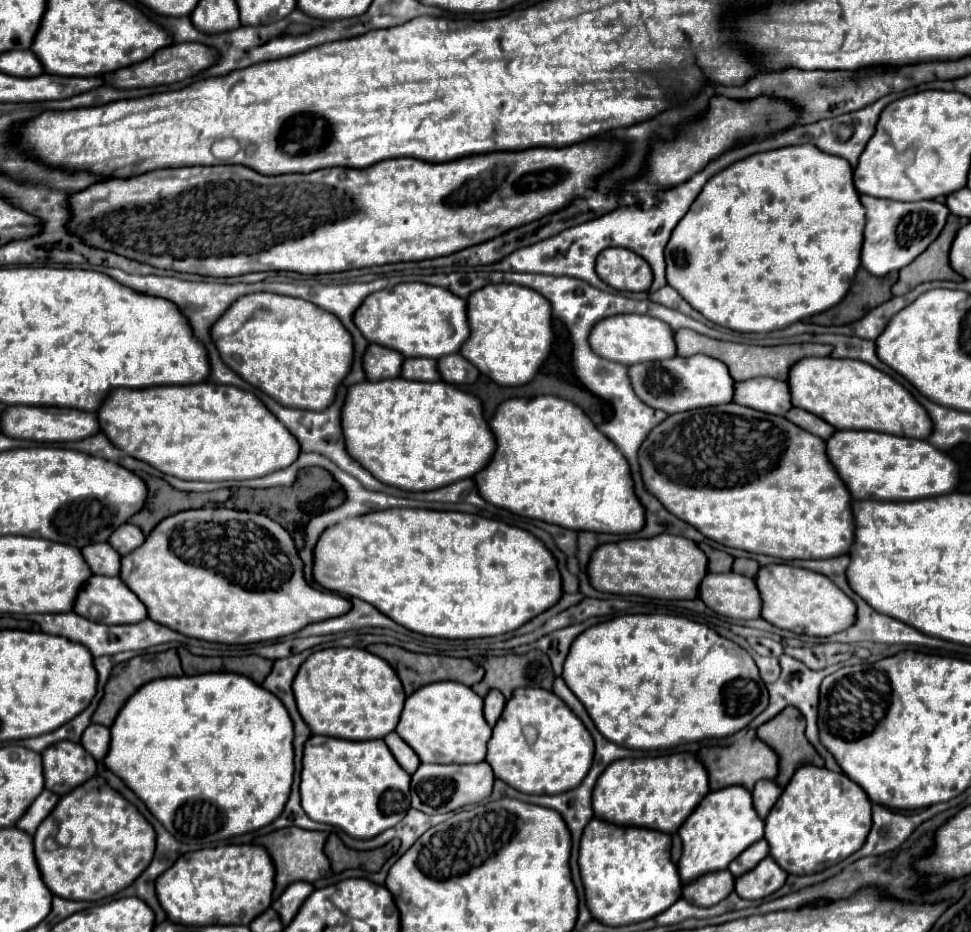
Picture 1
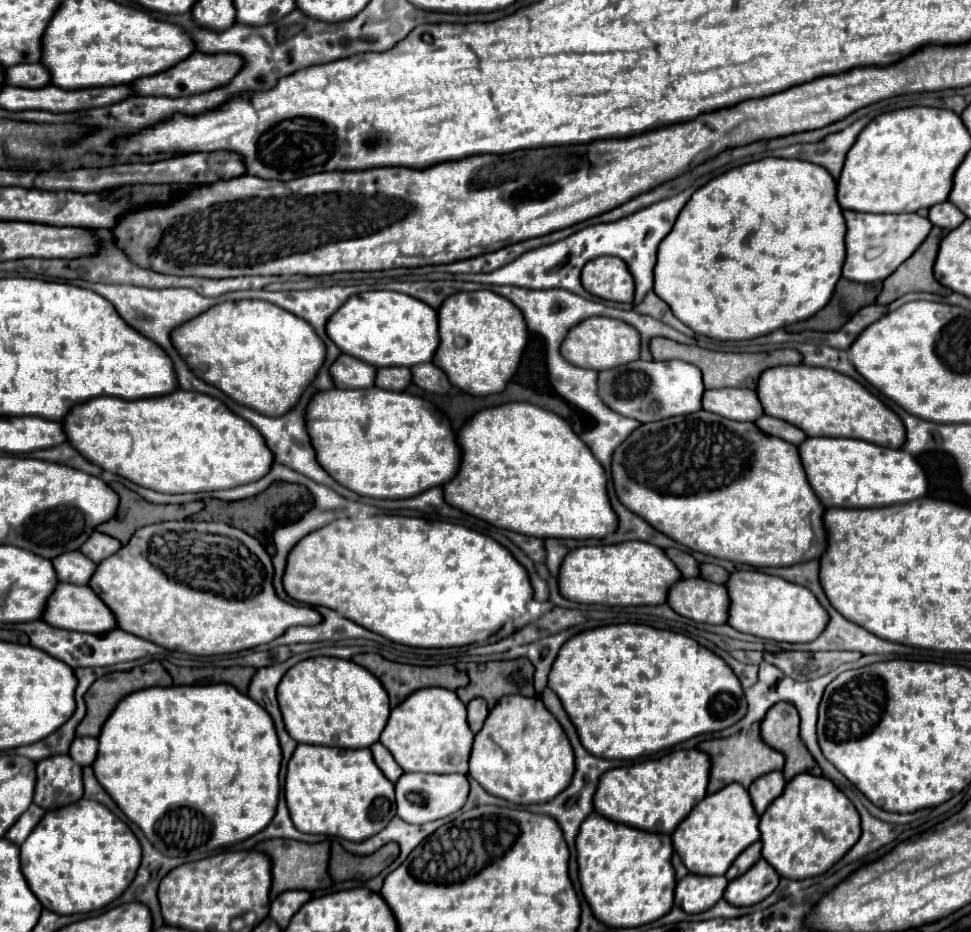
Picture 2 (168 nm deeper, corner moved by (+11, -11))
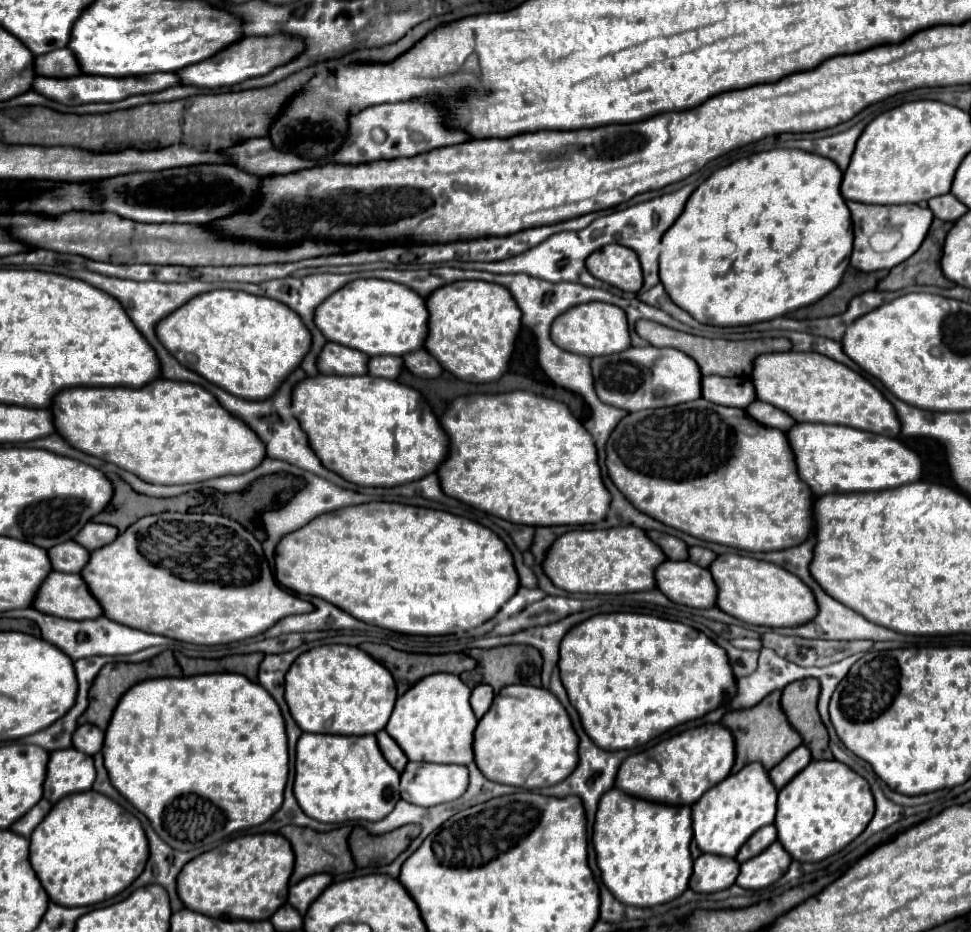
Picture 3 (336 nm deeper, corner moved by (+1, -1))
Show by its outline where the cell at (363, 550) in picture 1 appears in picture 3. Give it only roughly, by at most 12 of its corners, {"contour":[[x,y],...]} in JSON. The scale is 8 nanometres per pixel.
{"contour":[[334,510],[276,578],[362,622],[468,632],[520,588],[490,528]]}

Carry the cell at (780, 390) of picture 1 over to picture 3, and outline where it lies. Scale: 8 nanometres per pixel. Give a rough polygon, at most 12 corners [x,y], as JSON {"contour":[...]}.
{"contour":[[702,378],[702,396],[748,408],[756,400],[750,378]]}

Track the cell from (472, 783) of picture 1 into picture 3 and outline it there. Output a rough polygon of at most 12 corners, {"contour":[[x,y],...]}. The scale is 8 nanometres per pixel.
{"contour":[[408,762],[402,800],[432,808],[460,798],[468,768]]}

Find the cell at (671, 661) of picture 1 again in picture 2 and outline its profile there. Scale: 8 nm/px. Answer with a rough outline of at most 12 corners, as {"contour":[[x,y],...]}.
{"contour":[[644,624],[578,632],[548,686],[592,756],[744,712],[730,666]]}

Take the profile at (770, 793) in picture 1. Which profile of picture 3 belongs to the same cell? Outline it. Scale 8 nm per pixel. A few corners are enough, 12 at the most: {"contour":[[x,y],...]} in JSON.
{"contour":[[798,746],[768,776],[776,790],[786,786],[806,764],[810,750]]}

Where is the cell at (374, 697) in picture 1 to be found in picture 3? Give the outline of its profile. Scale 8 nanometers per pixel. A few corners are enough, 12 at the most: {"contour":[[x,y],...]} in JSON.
{"contour":[[318,646],[286,674],[304,732],[388,724],[392,674],[364,650]]}

